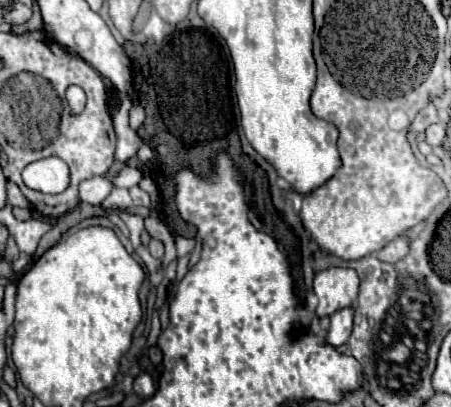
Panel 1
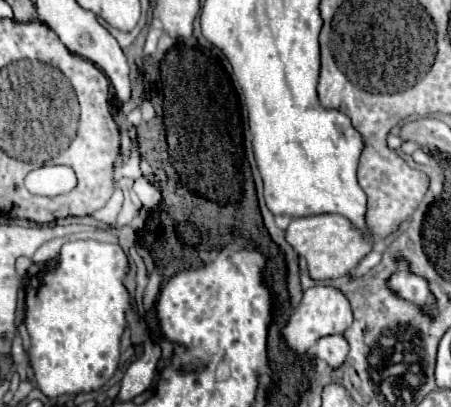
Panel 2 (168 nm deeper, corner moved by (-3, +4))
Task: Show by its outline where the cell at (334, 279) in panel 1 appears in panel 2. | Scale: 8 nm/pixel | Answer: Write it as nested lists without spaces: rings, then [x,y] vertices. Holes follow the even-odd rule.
[[[318,285],[304,291],[300,305],[290,315],[286,327],[282,329],[282,337],[284,337],[284,343],[296,355],[306,355],[306,351],[318,339],[328,337],[328,335],[342,335],[350,325],[352,325],[352,309],[348,307],[348,299],[344,299],[344,295],[340,295],[340,291],[336,291],[334,287]]]

